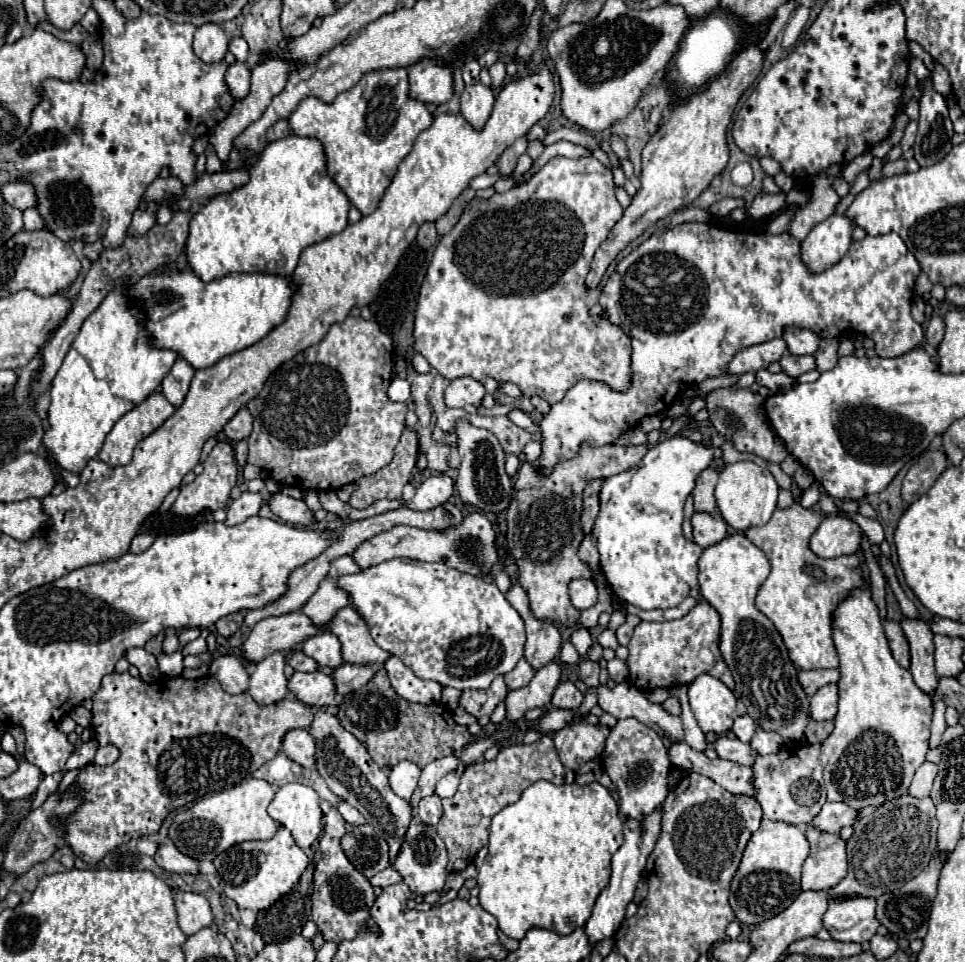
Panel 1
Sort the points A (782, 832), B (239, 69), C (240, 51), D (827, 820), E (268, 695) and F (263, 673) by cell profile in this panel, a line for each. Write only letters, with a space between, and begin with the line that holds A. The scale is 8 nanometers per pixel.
A
B
C
D
E F

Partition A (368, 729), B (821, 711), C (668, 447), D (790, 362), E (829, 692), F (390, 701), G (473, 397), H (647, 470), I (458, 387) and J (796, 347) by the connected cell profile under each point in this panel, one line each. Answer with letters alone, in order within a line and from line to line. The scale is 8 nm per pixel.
A F
B E
C H
D
G I
J

